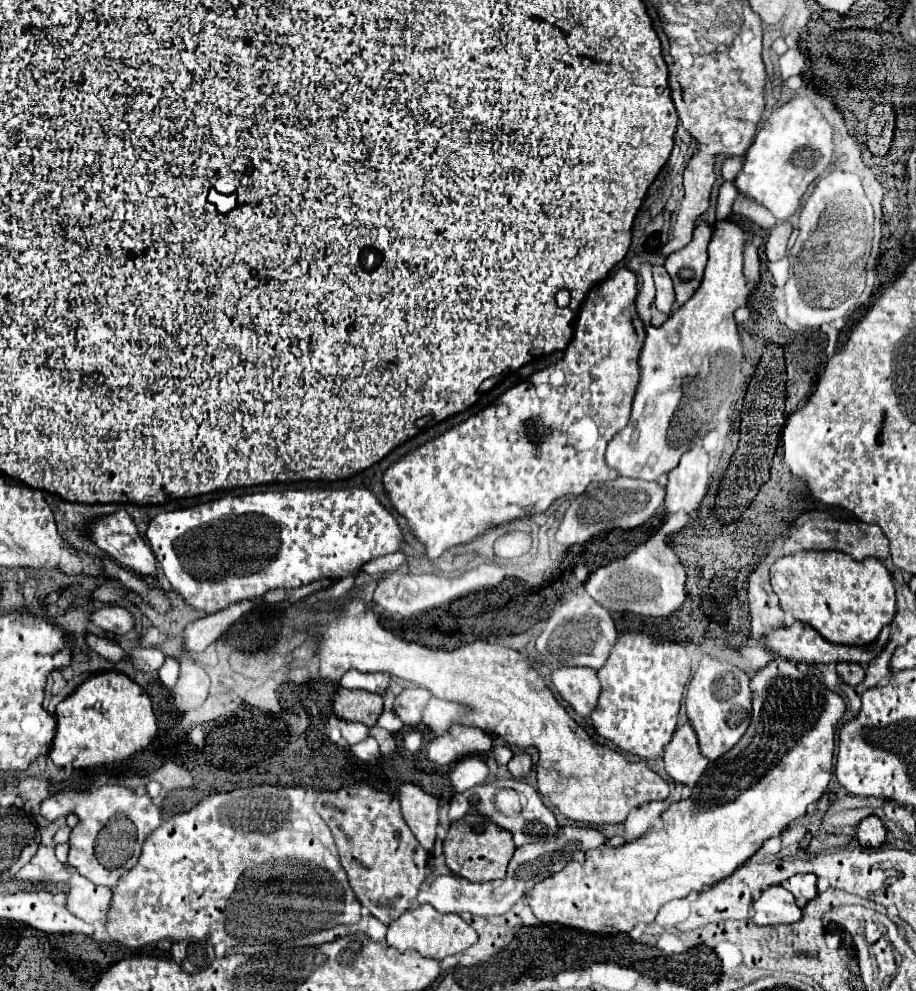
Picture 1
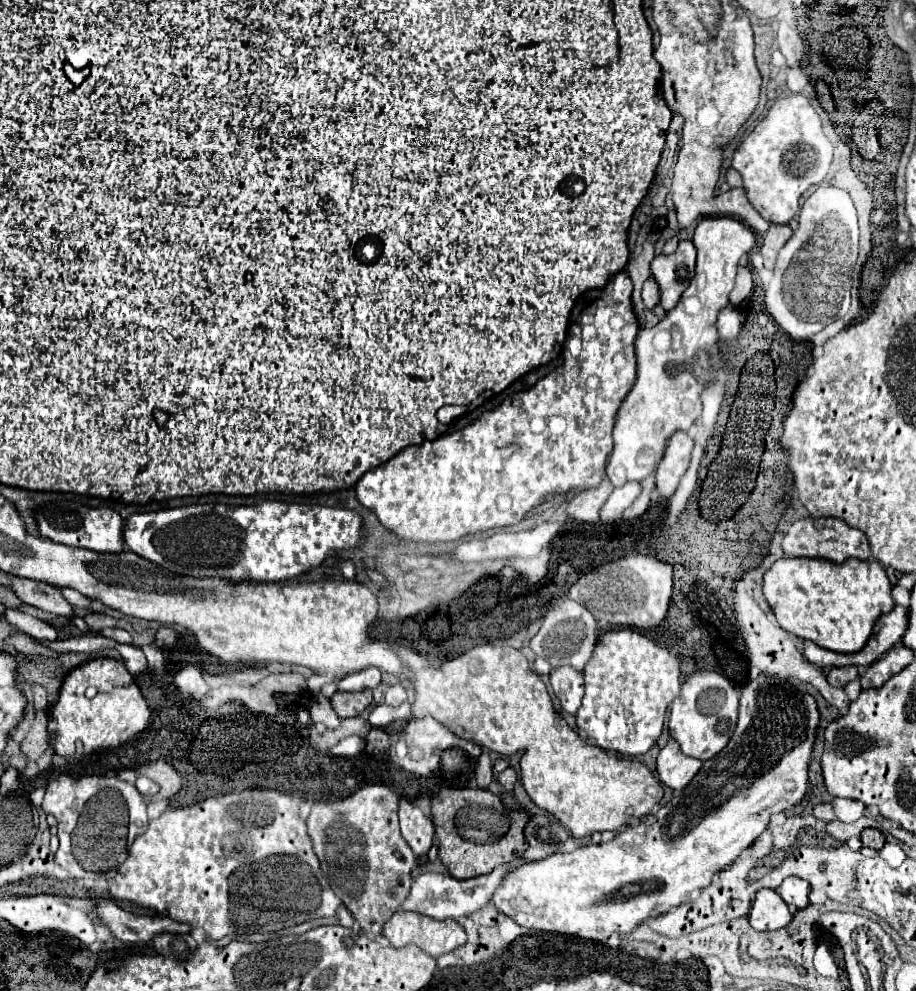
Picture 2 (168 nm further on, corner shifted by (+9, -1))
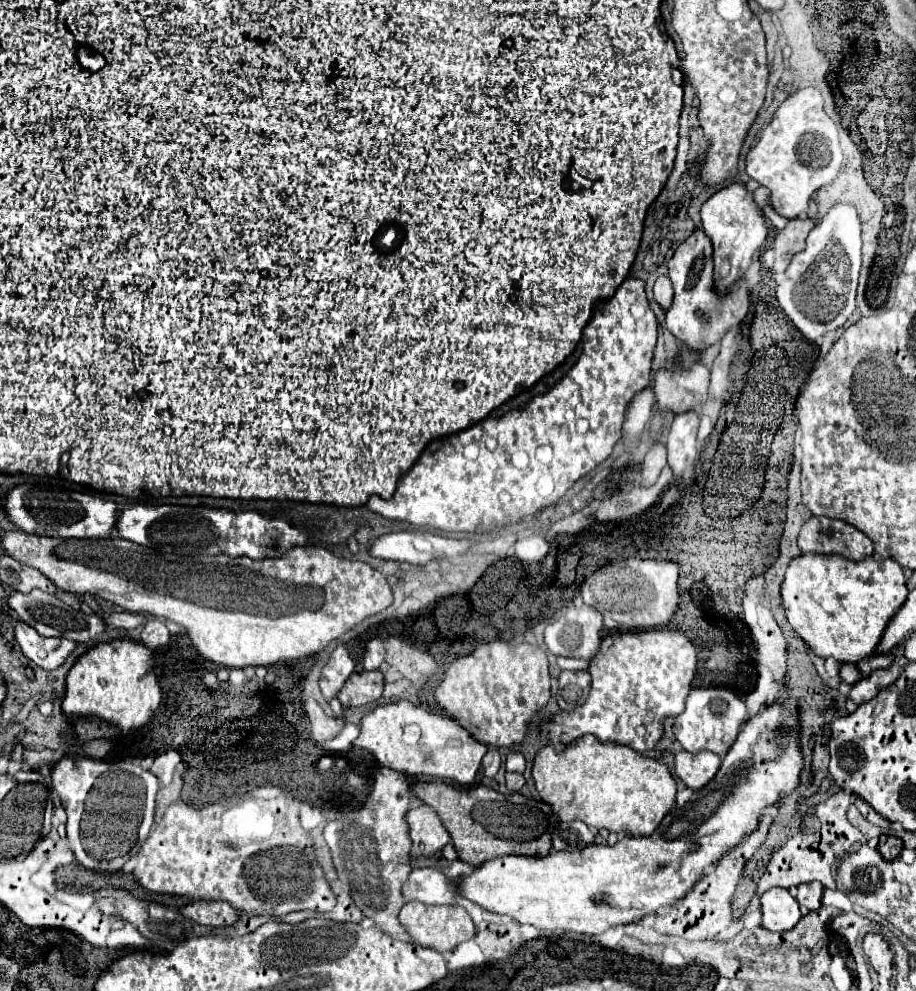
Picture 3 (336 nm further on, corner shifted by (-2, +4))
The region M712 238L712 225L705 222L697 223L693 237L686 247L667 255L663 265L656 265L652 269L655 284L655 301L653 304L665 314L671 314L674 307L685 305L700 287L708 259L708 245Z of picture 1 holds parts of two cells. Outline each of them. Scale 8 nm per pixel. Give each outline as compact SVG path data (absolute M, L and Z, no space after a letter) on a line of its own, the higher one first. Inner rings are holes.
M705 222L697 223L690 243L666 256L663 266L673 281L676 306L685 305L700 287L711 238L712 225Z
M663 265L653 267L652 277L655 284L655 301L653 304L658 308L658 311L671 314L676 307L672 278Z

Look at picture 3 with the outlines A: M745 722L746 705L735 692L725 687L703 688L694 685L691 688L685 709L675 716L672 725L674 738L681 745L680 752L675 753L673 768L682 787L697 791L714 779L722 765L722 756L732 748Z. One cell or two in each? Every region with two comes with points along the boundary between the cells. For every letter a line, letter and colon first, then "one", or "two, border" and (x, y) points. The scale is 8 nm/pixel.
A: two, border (681, 750), (684, 749), (689, 752), (709, 750), (721, 757)

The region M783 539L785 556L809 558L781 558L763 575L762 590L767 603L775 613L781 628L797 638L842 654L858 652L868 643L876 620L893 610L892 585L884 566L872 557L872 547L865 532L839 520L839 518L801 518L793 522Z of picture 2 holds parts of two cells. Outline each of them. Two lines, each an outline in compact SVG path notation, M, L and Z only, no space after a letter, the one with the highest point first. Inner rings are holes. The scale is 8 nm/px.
M801 518L789 526L785 538L782 539L785 556L824 558L837 564L842 564L849 558L869 560L872 557L872 547L865 532L853 528L839 518Z
M781 558L765 571L762 590L781 628L832 652L852 654L868 643L876 620L896 605L891 598L892 585L887 576L884 566L875 559L849 558L837 564L824 558Z

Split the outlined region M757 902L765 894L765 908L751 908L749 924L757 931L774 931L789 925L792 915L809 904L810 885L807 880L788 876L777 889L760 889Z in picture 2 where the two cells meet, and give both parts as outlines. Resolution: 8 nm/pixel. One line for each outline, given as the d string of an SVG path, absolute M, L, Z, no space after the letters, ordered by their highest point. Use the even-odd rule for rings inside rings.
M788 876L788 878L785 878L783 883L776 889L776 892L785 900L792 915L796 914L798 910L806 908L809 904L809 882L797 876Z
M760 889L757 893L757 902L765 894L765 908L751 908L749 912L749 924L757 931L774 931L789 925L792 914L787 903L776 889Z

